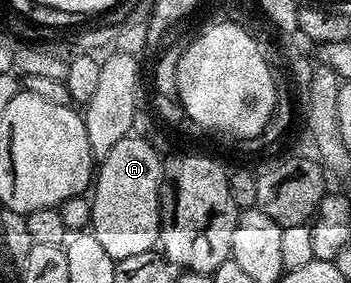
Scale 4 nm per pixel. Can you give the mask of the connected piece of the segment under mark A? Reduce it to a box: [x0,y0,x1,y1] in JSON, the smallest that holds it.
[91,135,163,262]

